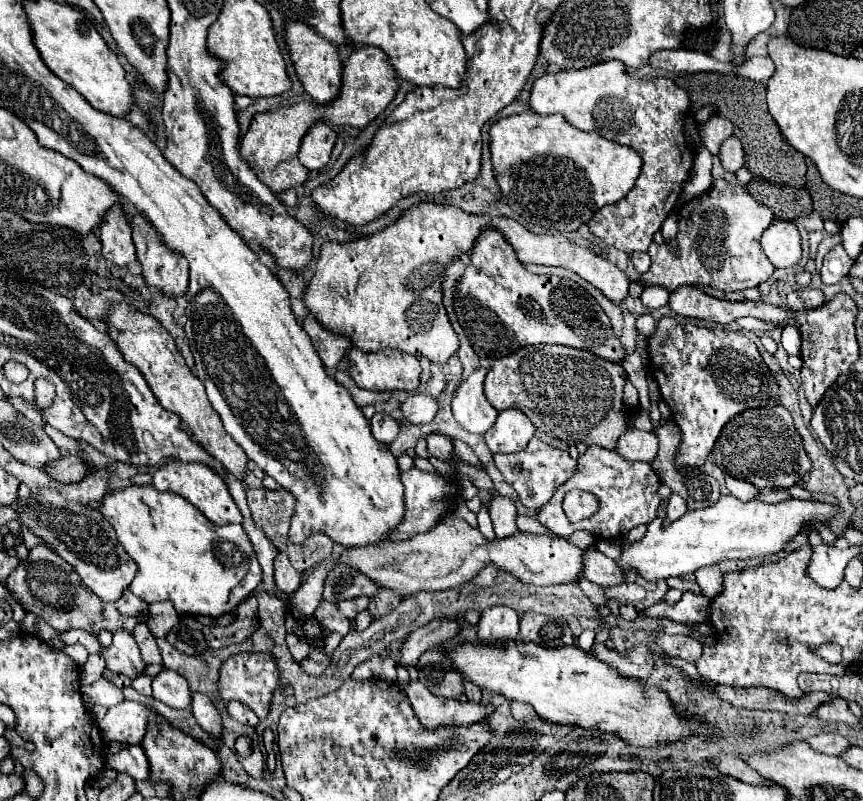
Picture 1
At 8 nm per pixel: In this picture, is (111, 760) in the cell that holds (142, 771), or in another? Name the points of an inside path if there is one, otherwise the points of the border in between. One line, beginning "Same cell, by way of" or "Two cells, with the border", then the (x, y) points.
Same cell, by way of (129, 764)

